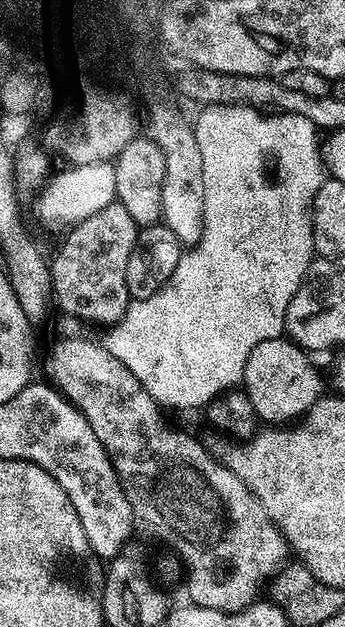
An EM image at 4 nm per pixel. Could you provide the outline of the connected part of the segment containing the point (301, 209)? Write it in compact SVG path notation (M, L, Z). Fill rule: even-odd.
M208 105L201 108L197 119L192 126L196 142L202 154L202 169L205 197L205 219L207 226L200 242L195 247L181 252L178 267L174 275L156 292L149 297L133 300L124 312L124 318L119 324L111 326L108 338L102 341L104 348L114 355L146 387L146 391L161 406L177 405L180 409L196 409L207 407L209 403L221 393L235 390L244 380L244 372L252 352L260 343L274 339L285 332L287 311L294 295L304 283L309 269L314 264L316 255L313 243L312 209L314 195L318 193L326 180L326 166L323 162L320 137L316 125L310 123L305 116L263 113L261 110L252 109L245 105ZM164 325L191 325L188 329L164 329Z

